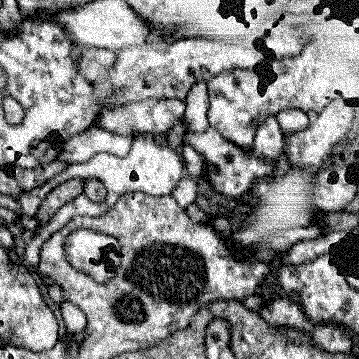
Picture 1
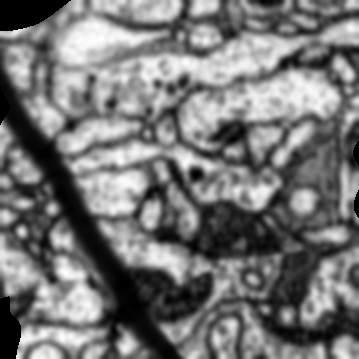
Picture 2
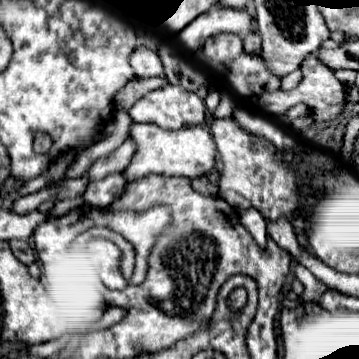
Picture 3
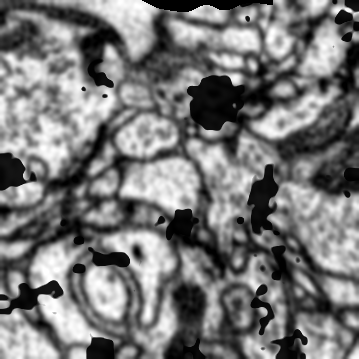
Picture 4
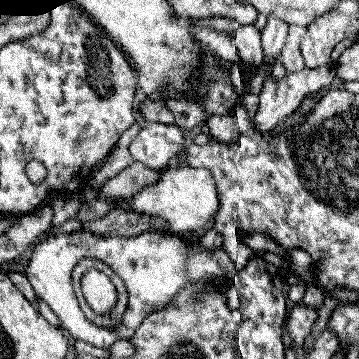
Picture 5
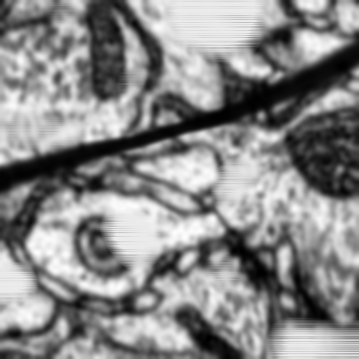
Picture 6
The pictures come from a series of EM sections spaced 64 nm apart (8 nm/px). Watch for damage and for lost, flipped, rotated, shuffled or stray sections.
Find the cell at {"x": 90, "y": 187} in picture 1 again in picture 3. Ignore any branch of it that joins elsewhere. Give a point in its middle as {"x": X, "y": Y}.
{"x": 105, "y": 193}

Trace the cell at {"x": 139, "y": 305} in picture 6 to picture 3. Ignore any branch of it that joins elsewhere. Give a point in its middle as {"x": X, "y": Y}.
{"x": 113, "y": 315}

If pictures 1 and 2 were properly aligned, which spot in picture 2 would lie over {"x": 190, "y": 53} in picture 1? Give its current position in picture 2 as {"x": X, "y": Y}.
{"x": 159, "y": 68}

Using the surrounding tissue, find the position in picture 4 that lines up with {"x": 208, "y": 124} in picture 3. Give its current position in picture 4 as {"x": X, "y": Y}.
{"x": 186, "y": 151}

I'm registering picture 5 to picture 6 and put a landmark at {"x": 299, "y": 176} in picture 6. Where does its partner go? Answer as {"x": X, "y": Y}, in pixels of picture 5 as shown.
{"x": 304, "y": 192}

